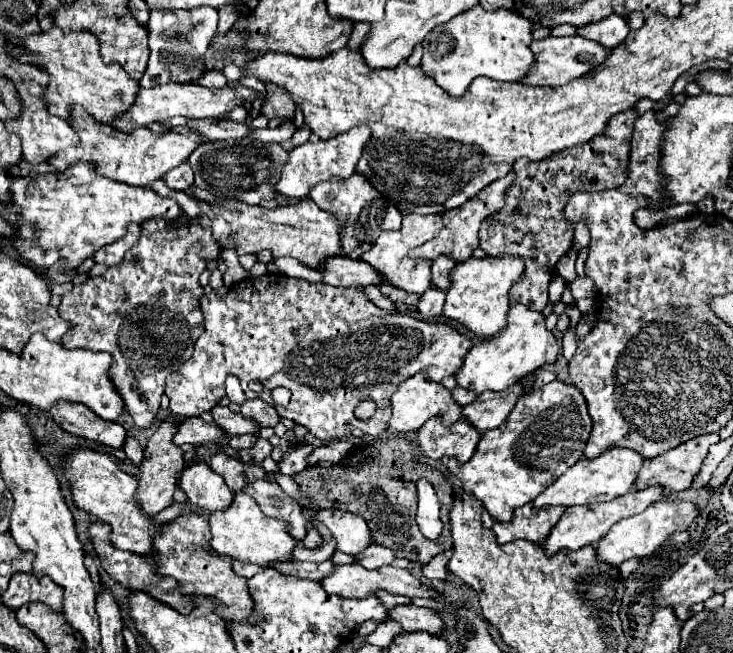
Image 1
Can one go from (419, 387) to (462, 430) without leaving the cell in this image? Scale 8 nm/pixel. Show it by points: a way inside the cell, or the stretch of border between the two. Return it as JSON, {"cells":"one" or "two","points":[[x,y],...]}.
{"cells":"two","points":[[414,436],[433,417],[441,416],[442,422],[446,426],[453,426],[462,418]]}

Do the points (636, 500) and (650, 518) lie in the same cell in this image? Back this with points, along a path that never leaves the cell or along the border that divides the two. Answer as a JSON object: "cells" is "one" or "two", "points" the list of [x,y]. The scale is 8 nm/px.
{"cells":"two","points":[[595,545],[607,535],[609,529],[615,523],[621,522],[621,519],[642,513],[649,505],[667,496]]}

